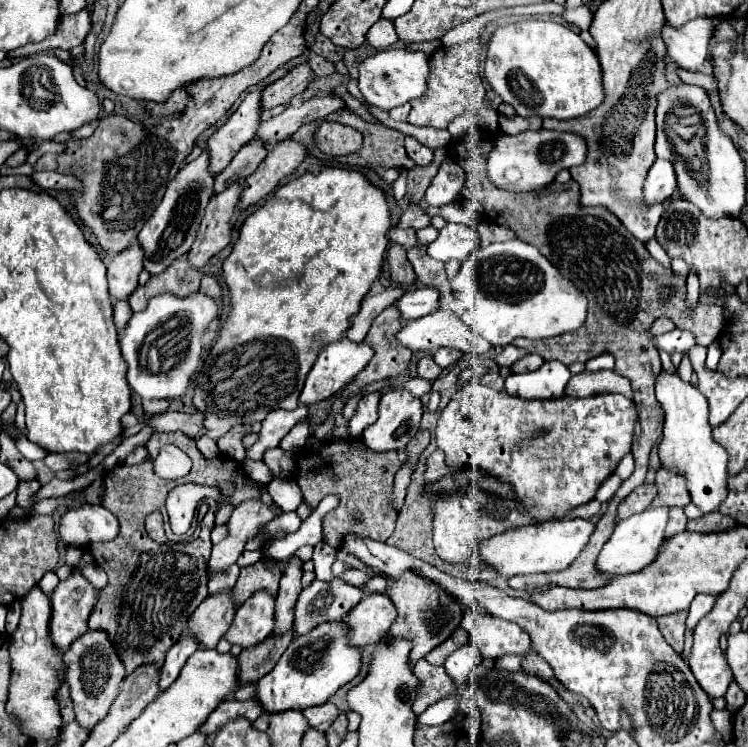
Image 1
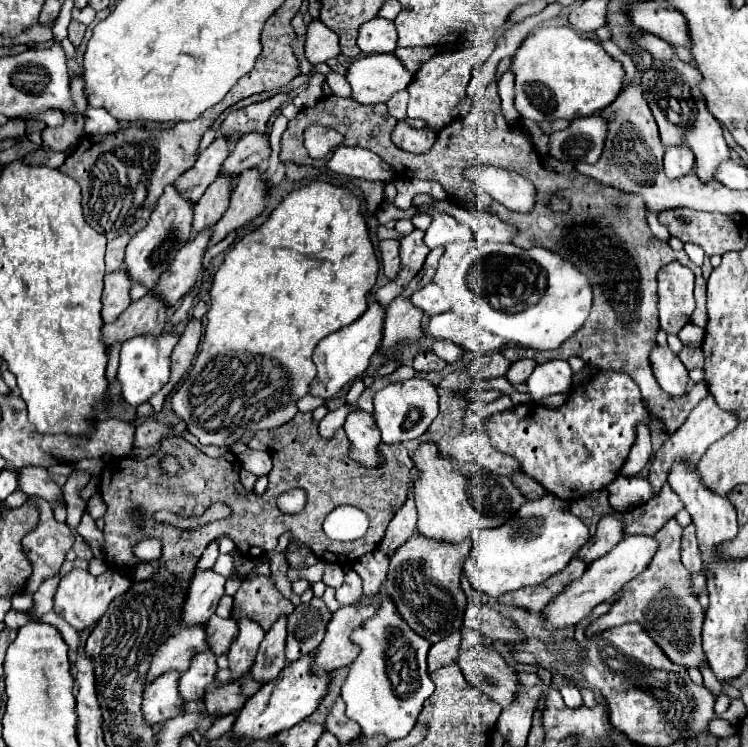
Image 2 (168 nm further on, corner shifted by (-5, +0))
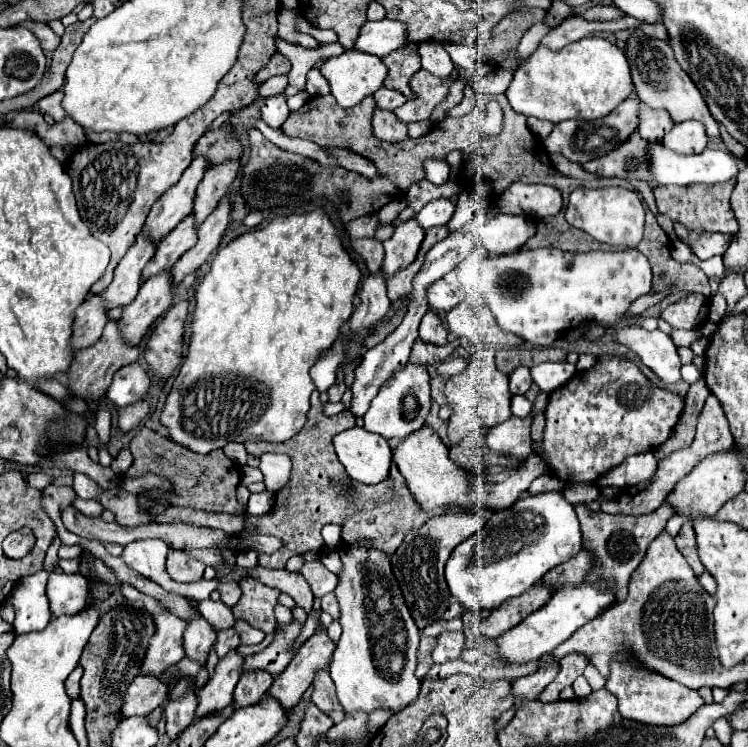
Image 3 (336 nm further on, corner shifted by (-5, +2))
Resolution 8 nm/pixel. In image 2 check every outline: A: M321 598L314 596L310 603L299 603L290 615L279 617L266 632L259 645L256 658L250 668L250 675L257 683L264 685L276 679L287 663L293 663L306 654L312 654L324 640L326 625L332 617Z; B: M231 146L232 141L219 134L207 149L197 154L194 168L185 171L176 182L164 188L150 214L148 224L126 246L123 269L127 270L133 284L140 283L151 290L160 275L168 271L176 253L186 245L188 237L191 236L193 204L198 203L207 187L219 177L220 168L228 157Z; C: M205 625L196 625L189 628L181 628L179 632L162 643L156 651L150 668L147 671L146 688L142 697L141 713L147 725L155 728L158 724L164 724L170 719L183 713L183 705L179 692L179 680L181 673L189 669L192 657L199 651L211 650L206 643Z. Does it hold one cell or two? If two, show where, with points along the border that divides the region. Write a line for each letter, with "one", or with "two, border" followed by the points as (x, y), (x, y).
A: two, border (287, 616), (283, 648), (284, 658), (287, 662)
B: two, border (173, 184), (181, 195), (193, 203)
C: two, border (180, 674), (177, 671), (168, 670), (146, 687)

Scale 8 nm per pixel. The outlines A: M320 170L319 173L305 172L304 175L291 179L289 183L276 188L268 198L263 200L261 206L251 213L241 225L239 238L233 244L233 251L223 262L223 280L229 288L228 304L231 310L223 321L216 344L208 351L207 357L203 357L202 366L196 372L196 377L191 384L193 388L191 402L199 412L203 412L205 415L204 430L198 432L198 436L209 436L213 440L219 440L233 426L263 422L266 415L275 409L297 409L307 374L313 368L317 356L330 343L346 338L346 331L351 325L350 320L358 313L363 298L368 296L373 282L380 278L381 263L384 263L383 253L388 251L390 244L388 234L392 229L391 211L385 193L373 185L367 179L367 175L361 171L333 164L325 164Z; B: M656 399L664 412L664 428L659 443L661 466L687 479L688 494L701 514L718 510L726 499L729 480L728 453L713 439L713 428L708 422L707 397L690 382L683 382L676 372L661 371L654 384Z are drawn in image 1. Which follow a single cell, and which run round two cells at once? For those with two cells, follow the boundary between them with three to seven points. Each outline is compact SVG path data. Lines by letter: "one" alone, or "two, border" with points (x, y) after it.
A: one
B: one

